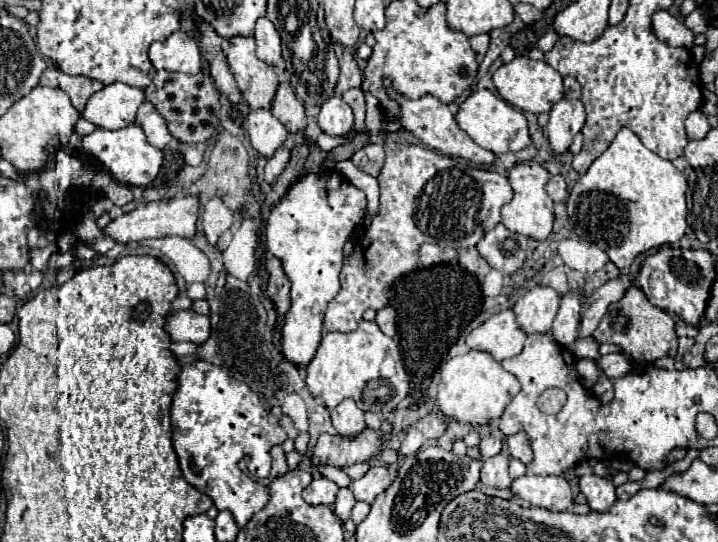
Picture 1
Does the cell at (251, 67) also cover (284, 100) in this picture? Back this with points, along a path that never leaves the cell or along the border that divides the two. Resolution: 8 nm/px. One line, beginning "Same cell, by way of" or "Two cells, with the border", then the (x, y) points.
Two cells, with the border (270, 111), (271, 103), (274, 101), (275, 91), (278, 91), (278, 86), (281, 80)

